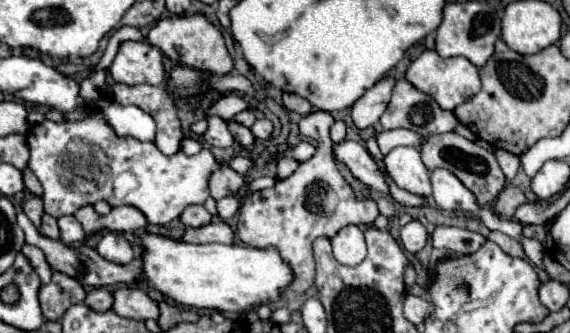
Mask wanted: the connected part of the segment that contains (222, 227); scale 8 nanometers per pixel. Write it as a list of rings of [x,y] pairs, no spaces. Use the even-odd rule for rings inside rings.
[[[223,221],[219,223],[209,223],[205,227],[199,229],[187,229],[183,241],[187,243],[223,243],[223,245],[231,245],[235,239],[231,227]]]

